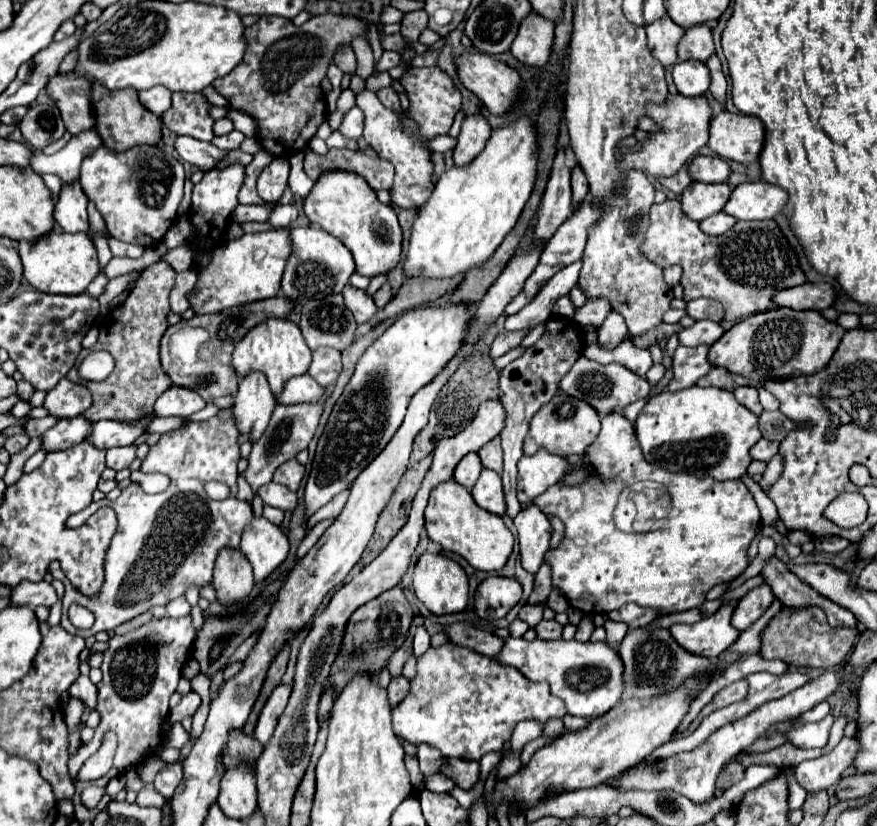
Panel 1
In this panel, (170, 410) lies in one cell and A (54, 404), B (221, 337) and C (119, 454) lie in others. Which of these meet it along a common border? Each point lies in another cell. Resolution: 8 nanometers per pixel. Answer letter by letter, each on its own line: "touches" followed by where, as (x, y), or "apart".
A: apart
B: touches (191, 390)
C: apart

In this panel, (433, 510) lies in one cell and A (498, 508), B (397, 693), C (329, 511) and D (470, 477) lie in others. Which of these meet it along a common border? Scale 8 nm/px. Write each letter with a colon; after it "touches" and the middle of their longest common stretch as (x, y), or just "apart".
A: touches (480, 506)
B: apart
C: apart
D: touches (461, 484)

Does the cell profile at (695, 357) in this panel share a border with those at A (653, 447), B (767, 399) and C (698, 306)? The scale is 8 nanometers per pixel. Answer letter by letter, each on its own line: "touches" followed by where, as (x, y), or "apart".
A: touches (680, 389)
B: apart
C: apart

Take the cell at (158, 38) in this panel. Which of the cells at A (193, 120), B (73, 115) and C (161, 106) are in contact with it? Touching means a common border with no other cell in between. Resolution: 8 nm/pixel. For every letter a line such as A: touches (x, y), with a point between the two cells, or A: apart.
A: touches (187, 91)
B: touches (83, 77)
C: touches (155, 86)

